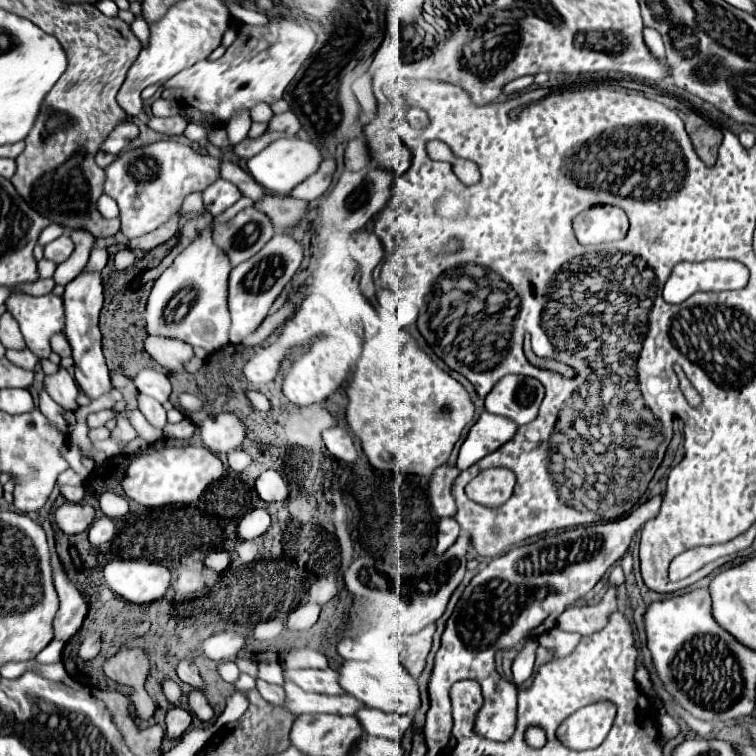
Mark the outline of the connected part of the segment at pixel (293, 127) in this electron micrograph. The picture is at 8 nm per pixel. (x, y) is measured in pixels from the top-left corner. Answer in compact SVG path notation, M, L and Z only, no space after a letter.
M288 110L288 112L284 112L284 114L278 114L278 116L274 116L272 118L272 122L268 124L268 132L286 132L286 134L296 134L298 130L300 130L300 122L298 122L298 118Z

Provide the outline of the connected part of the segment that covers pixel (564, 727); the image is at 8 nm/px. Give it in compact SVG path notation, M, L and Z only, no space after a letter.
M608 700L584 706L574 712L557 730L557 737L570 749L577 751L592 749L604 742L613 725L616 706Z

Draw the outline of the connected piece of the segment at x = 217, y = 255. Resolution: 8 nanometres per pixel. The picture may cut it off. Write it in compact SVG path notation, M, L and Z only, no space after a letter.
M204 232L154 282L144 312L148 334L182 340L190 346L202 346L208 352L216 352L226 346L230 328L226 306L230 270L232 266L228 258L214 246L214 242L210 242L210 232Z

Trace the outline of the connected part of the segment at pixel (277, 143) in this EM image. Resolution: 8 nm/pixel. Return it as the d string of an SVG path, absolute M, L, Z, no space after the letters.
M278 138L270 142L262 152L248 158L246 166L252 178L272 194L288 194L294 186L298 186L298 182L308 178L318 168L320 160L320 150L312 142L302 138Z

